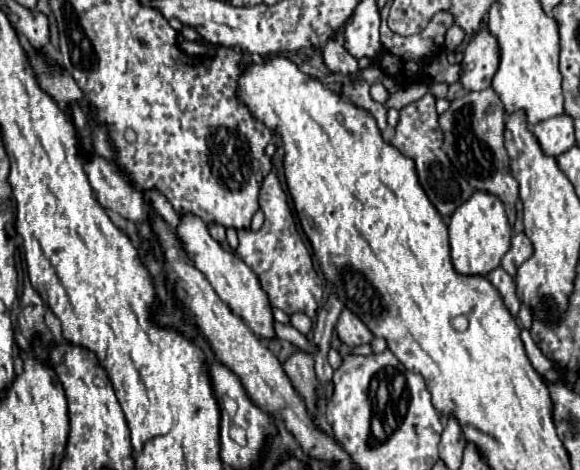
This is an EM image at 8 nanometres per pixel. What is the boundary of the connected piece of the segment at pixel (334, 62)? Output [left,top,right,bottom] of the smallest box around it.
[324,37,358,75]

